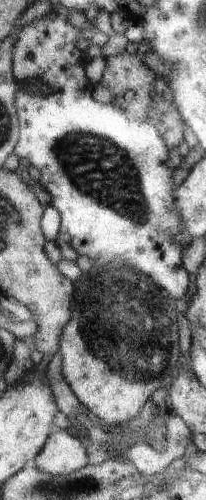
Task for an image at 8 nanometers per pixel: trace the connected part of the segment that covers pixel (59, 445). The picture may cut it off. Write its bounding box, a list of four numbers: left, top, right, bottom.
[34,428,91,476]

